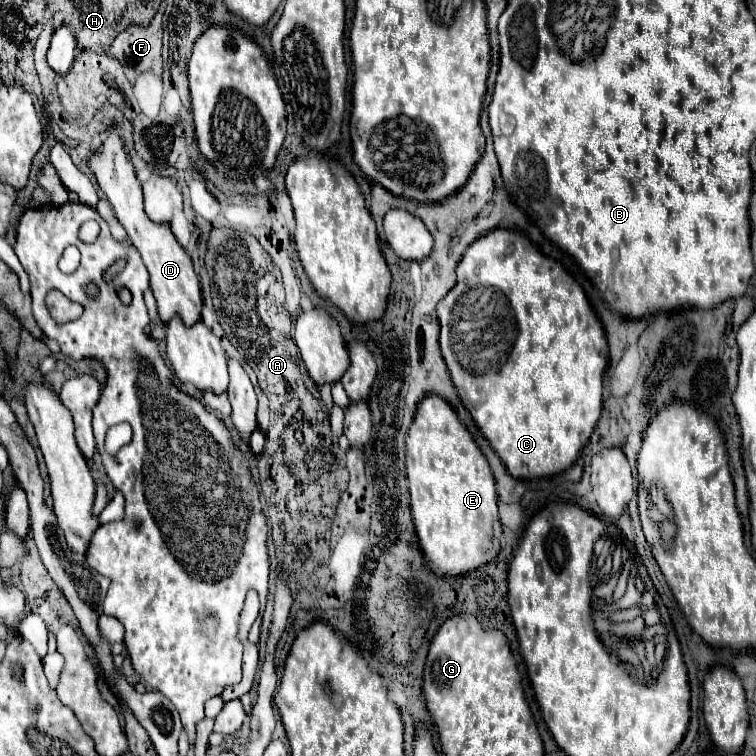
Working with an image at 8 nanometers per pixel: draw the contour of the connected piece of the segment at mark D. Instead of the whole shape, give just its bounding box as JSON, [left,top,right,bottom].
[88,128,202,324]

